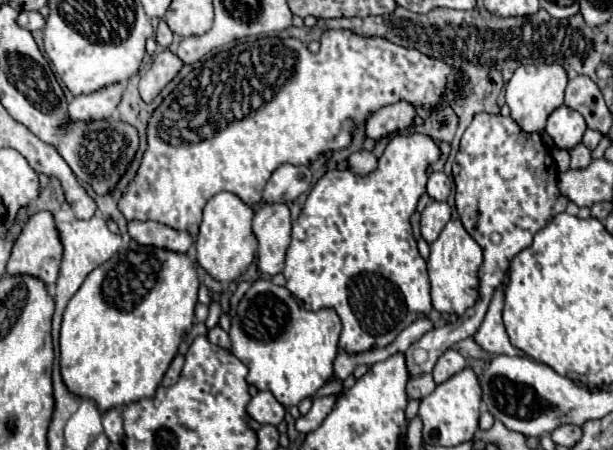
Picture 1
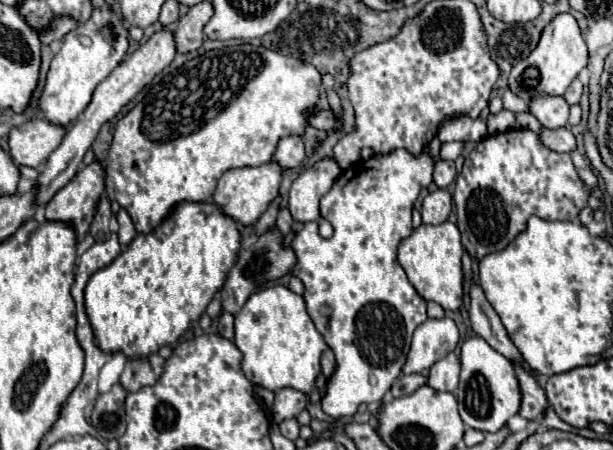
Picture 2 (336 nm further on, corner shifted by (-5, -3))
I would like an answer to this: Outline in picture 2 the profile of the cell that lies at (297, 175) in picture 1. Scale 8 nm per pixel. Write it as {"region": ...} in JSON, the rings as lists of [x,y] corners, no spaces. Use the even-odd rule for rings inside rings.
{"region":[[[287,136],[279,142],[275,160],[283,170],[297,168],[303,162],[303,158],[305,158],[305,146],[303,146],[301,136]]]}

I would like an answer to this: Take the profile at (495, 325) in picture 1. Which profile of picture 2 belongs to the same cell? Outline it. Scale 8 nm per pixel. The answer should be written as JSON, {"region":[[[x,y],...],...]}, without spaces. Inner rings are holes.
{"region":[[[451,318],[427,320],[417,326],[411,342],[411,350],[407,354],[407,362],[403,366],[403,374],[413,374],[417,370],[431,368],[437,360],[445,358],[455,350],[459,342],[459,330]]]}

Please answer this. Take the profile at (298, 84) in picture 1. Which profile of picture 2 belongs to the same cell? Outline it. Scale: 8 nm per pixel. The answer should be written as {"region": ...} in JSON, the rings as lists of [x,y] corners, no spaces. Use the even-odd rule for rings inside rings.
{"region":[[[239,44],[239,46],[225,46],[219,50],[211,50],[203,56],[195,56],[193,60],[185,62],[183,66],[179,66],[177,70],[169,72],[163,76],[163,80],[155,86],[151,86],[151,90],[147,92],[147,96],[125,116],[119,120],[115,134],[113,134],[113,142],[105,160],[105,188],[107,188],[107,196],[111,198],[111,190],[113,190],[113,198],[119,202],[121,208],[125,208],[137,228],[137,232],[151,232],[153,228],[157,228],[179,204],[183,202],[211,202],[213,190],[215,190],[215,182],[231,168],[245,168],[245,166],[257,166],[257,164],[267,164],[269,160],[273,160],[273,152],[277,150],[277,144],[281,138],[285,136],[303,136],[305,128],[309,126],[309,114],[317,108],[319,102],[319,94],[321,94],[321,74],[313,68],[313,64],[301,62],[293,56],[285,56],[279,54],[275,50],[263,48],[263,46],[253,46],[253,44]],[[253,52],[259,54],[261,66],[259,70],[253,68]]]}

